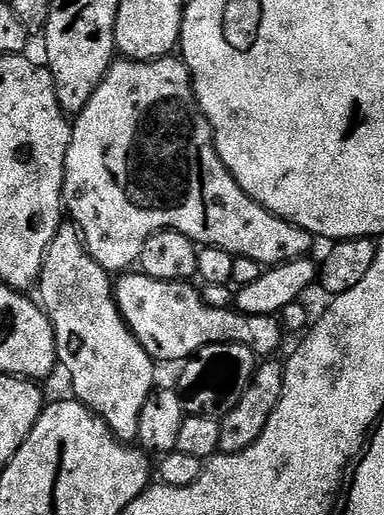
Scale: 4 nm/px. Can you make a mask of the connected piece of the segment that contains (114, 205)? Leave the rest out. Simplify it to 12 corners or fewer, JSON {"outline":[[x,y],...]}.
{"outline":[[176,55],[72,121],[63,208],[111,274],[157,232],[255,258],[311,233],[245,193]]}

